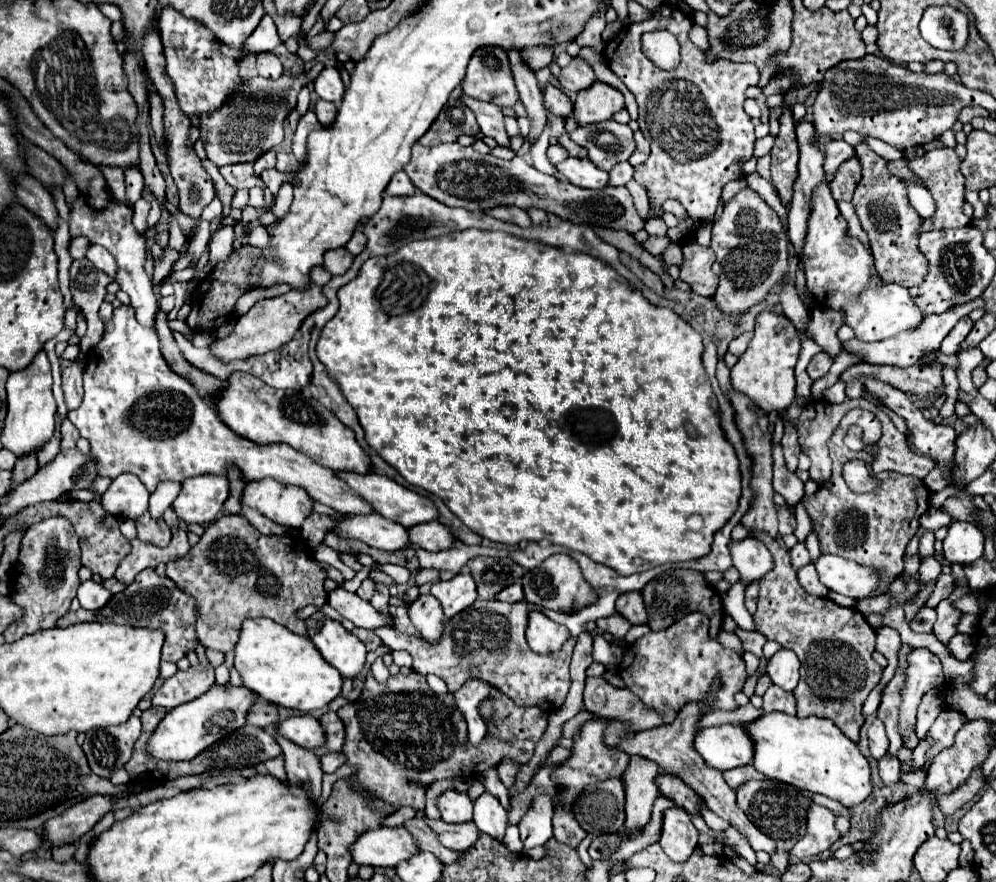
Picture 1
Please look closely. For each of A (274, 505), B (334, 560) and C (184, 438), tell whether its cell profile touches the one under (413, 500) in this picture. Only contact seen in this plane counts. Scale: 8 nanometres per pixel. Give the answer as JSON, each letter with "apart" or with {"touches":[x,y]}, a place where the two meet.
{"A":"apart","B":"apart","C":{"touches":[355,491]}}

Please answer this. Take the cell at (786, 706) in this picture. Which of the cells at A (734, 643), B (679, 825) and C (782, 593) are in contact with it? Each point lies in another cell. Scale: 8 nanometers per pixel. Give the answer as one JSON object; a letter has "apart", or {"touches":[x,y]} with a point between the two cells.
{"A":"apart","B":"apart","C":{"touches":[795,702]}}

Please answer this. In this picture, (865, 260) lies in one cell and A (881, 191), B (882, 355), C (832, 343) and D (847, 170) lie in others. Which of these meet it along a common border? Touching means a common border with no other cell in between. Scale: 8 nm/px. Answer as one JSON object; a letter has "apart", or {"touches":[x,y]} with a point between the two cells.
{"A":{"touches":[879,278]},"B":{"touches":[891,336]},"C":{"touches":[834,309]},"D":{"touches":[834,175]}}

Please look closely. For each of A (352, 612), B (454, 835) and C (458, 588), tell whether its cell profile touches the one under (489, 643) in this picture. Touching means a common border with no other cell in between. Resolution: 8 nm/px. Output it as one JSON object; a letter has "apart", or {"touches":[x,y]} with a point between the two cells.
{"A":{"touches":[385,626]},"B":"apart","C":{"touches":[463,609]}}

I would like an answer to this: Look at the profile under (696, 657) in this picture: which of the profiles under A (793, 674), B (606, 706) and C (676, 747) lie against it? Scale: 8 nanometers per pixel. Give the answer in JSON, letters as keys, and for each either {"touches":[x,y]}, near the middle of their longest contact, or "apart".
{"A":"apart","B":{"touches":[645,704]},"C":{"touches":[683,708]}}

